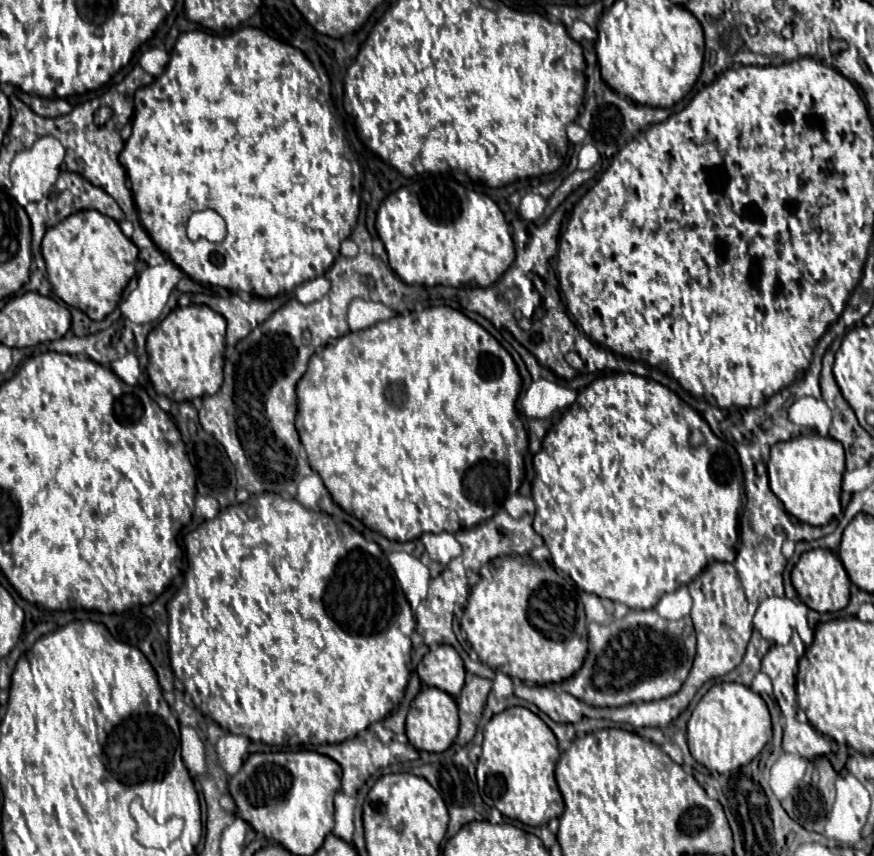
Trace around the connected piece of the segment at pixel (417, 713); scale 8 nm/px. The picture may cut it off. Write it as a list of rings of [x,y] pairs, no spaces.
[[[426,687],[424,691],[420,691],[412,703],[412,709],[406,717],[406,737],[408,741],[416,747],[416,749],[424,749],[424,751],[430,751],[430,753],[442,753],[446,751],[452,741],[456,739],[458,735],[458,707],[456,707],[456,701],[436,689],[436,687]]]

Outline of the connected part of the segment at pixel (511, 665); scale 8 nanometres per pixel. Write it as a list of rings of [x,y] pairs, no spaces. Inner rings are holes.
[[[524,557],[524,563],[520,559],[520,563],[516,565],[506,565],[504,571],[480,579],[470,589],[470,597],[464,607],[460,627],[466,633],[468,643],[478,653],[478,659],[490,669],[502,671],[512,679],[518,677],[520,681],[532,681],[538,685],[562,683],[582,667],[584,657],[588,653],[584,607],[578,599],[578,587],[570,577],[566,579],[558,575],[556,569],[548,563],[536,563],[534,559]]]

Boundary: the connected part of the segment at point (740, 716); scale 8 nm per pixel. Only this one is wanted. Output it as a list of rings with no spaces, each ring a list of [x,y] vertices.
[[[718,683],[700,699],[688,721],[688,747],[692,757],[710,771],[728,773],[750,763],[772,739],[770,713],[764,699],[740,683]]]

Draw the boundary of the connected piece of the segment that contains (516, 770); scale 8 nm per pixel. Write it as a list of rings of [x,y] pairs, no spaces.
[[[508,707],[502,713],[496,713],[490,723],[484,727],[484,743],[482,743],[482,755],[476,765],[476,781],[480,789],[480,797],[486,805],[496,807],[502,815],[516,819],[524,825],[544,825],[554,817],[560,817],[564,811],[564,801],[560,795],[560,789],[554,779],[554,767],[560,757],[558,741],[550,727],[534,715],[526,707]]]

